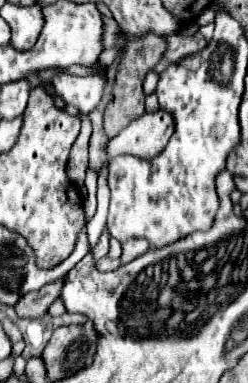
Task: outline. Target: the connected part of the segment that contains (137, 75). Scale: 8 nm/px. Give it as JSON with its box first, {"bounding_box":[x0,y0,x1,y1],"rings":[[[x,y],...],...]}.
{"bounding_box":[104,34,168,138],"rings":[[[124,34],[124,36],[126,36],[126,42],[122,46],[116,82],[112,88],[112,100],[104,110],[104,132],[108,138],[114,138],[114,134],[124,130],[134,118],[138,118],[144,112],[144,92],[142,92],[144,76],[158,64],[158,60],[164,56],[168,48],[166,36],[158,36],[158,34],[146,34],[146,36]]]}

